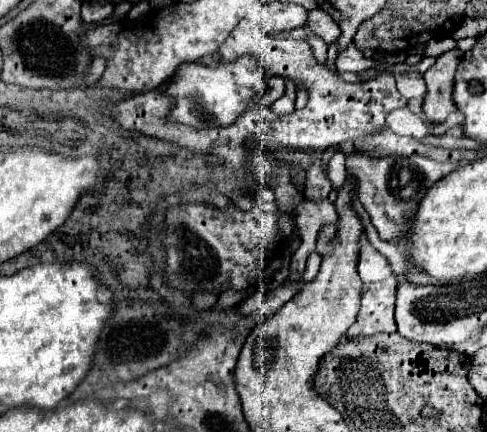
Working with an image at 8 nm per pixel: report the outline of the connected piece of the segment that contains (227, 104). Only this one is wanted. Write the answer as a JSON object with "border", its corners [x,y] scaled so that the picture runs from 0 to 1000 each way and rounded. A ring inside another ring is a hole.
{"border":[[[497,127],[480,141],[444,141],[444,150],[419,150],[419,146],[378,146],[361,169],[341,206],[341,220],[357,229],[357,248],[349,252],[349,275],[357,285],[390,289],[398,299],[431,299],[431,294],[464,294],[505,257],[513,229],[526,220],[538,220],[550,211],[550,174],[534,155],[534,137],[526,127]]]}

